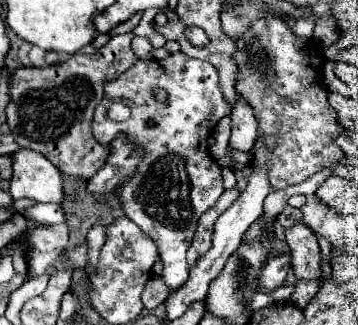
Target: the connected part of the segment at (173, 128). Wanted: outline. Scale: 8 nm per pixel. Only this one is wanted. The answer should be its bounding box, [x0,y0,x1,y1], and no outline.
[93,51,231,293]

